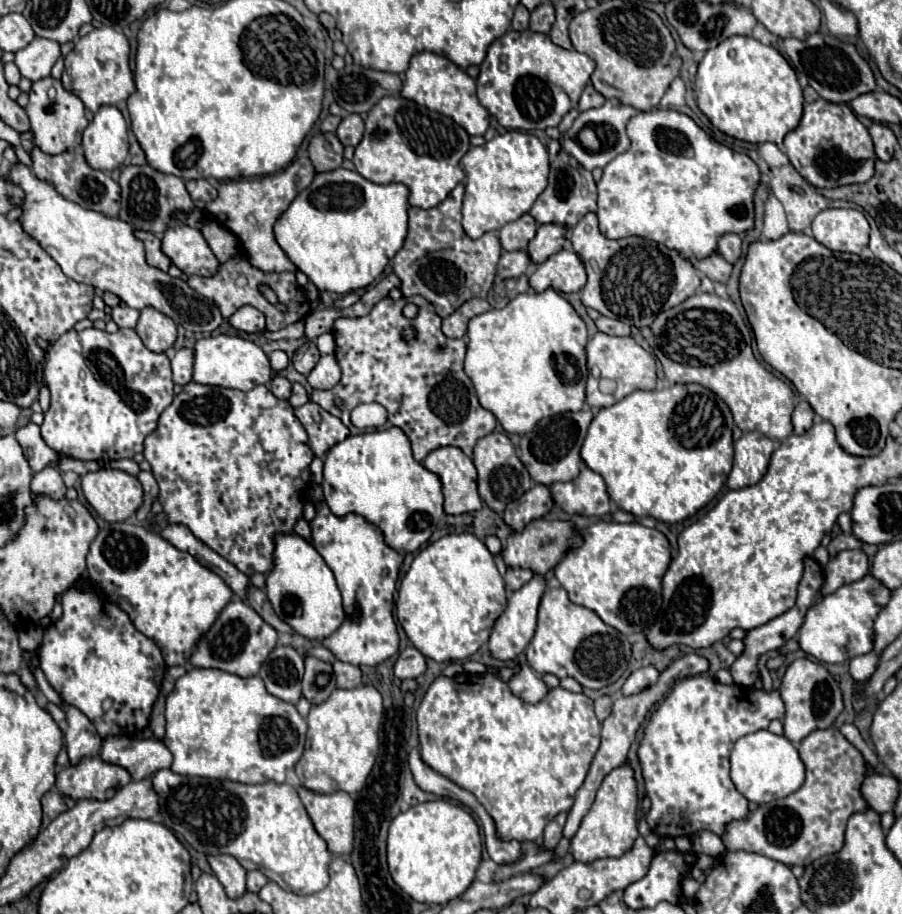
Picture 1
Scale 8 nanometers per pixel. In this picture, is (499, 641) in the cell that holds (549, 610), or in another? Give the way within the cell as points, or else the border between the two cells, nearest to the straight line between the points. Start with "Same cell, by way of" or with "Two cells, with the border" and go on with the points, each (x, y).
Two cells, with the border (523, 657), (526, 647), (530, 644), (536, 632), (537, 610), (547, 586)

